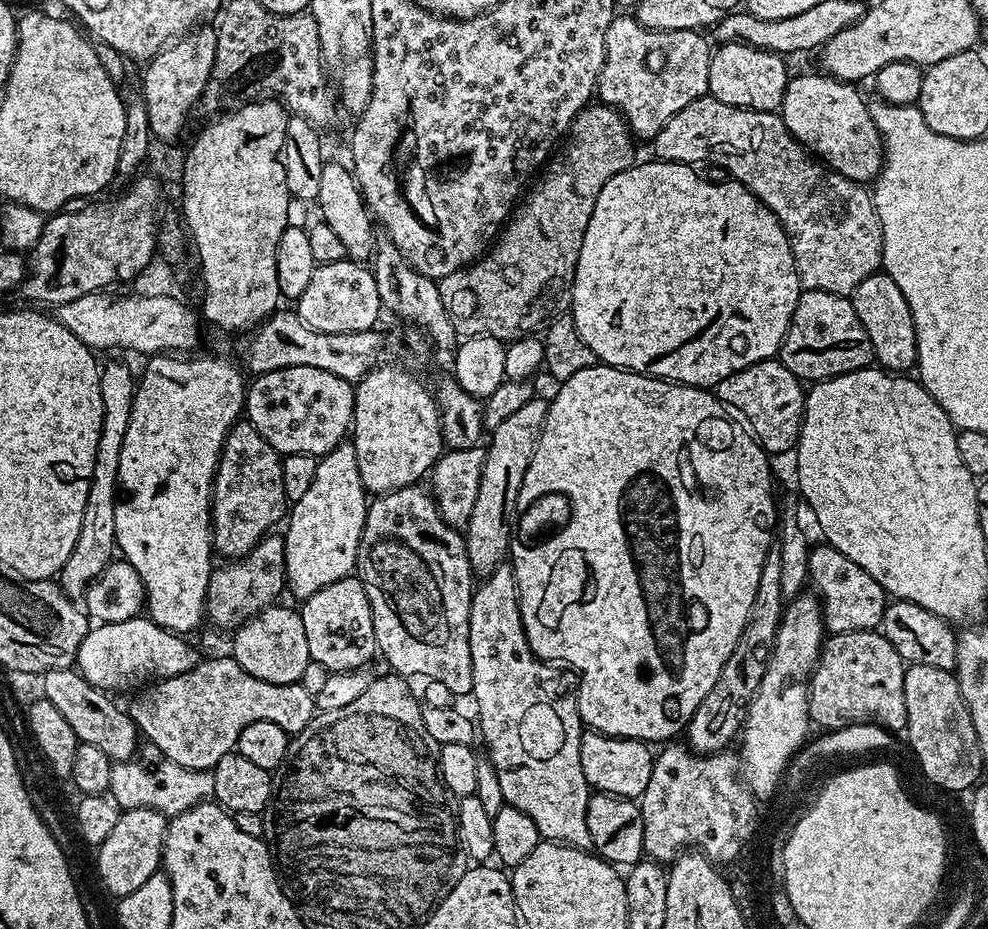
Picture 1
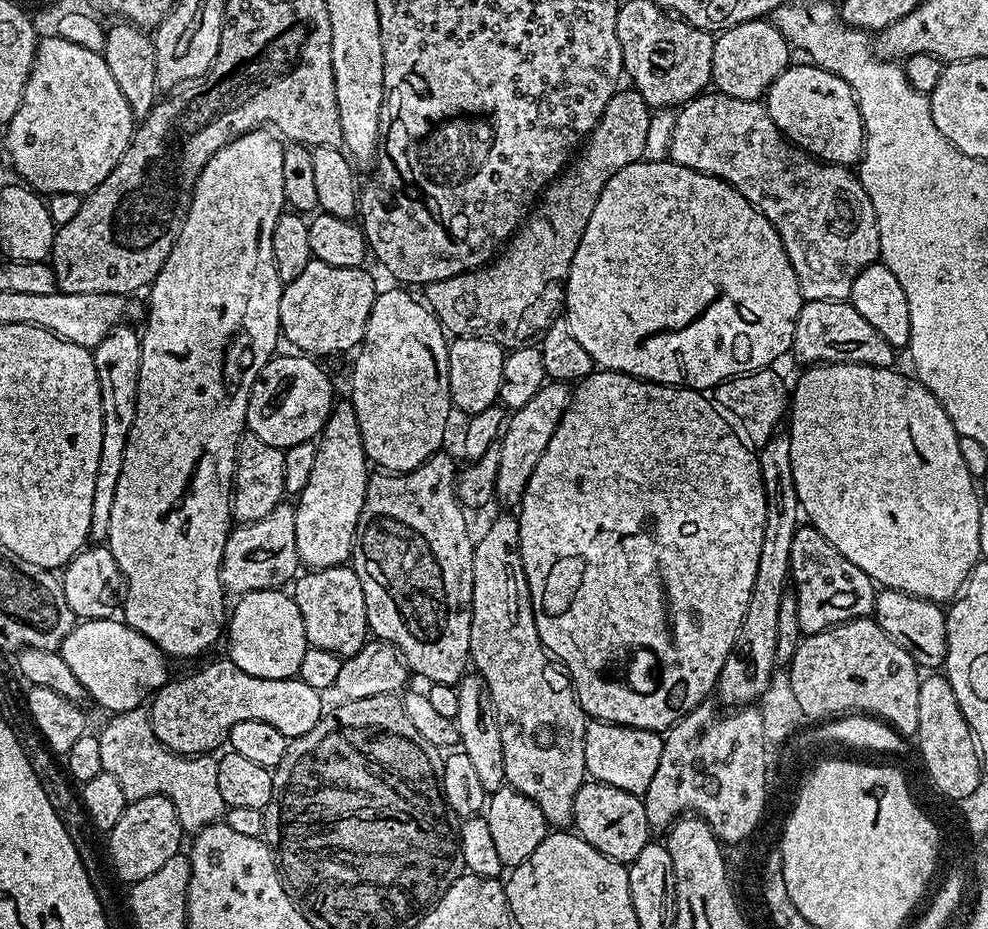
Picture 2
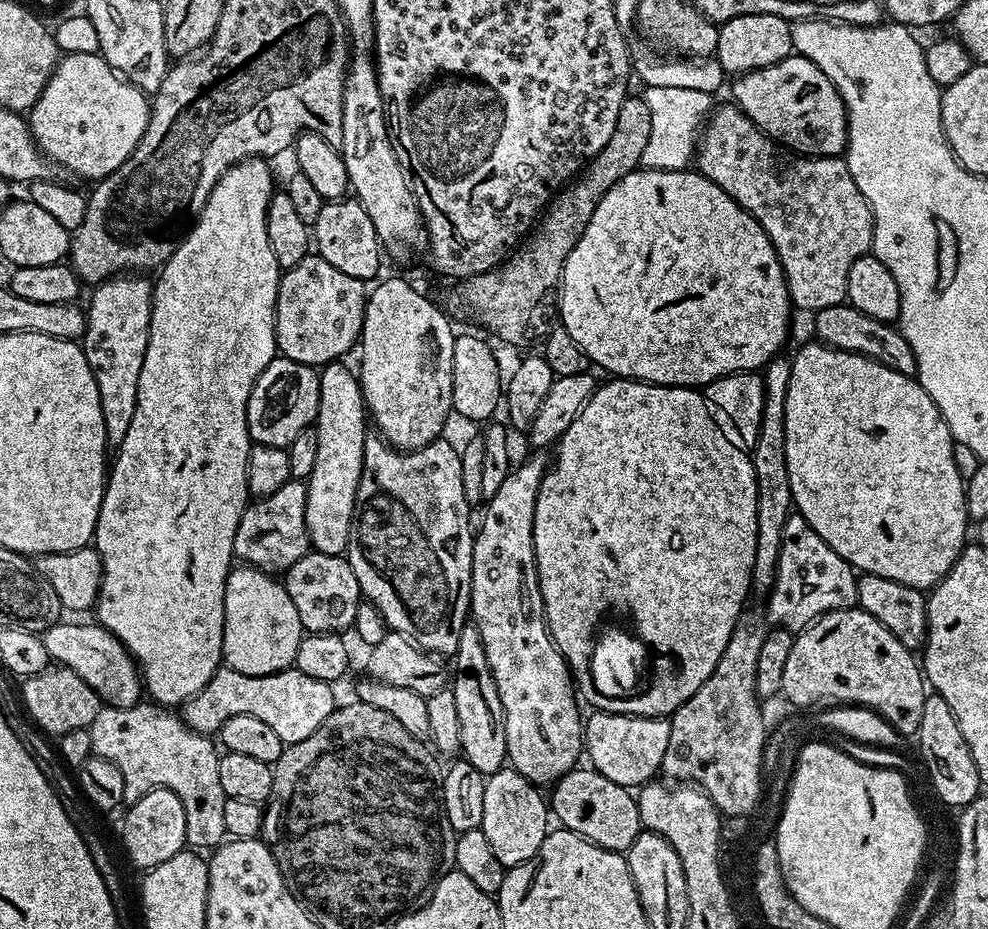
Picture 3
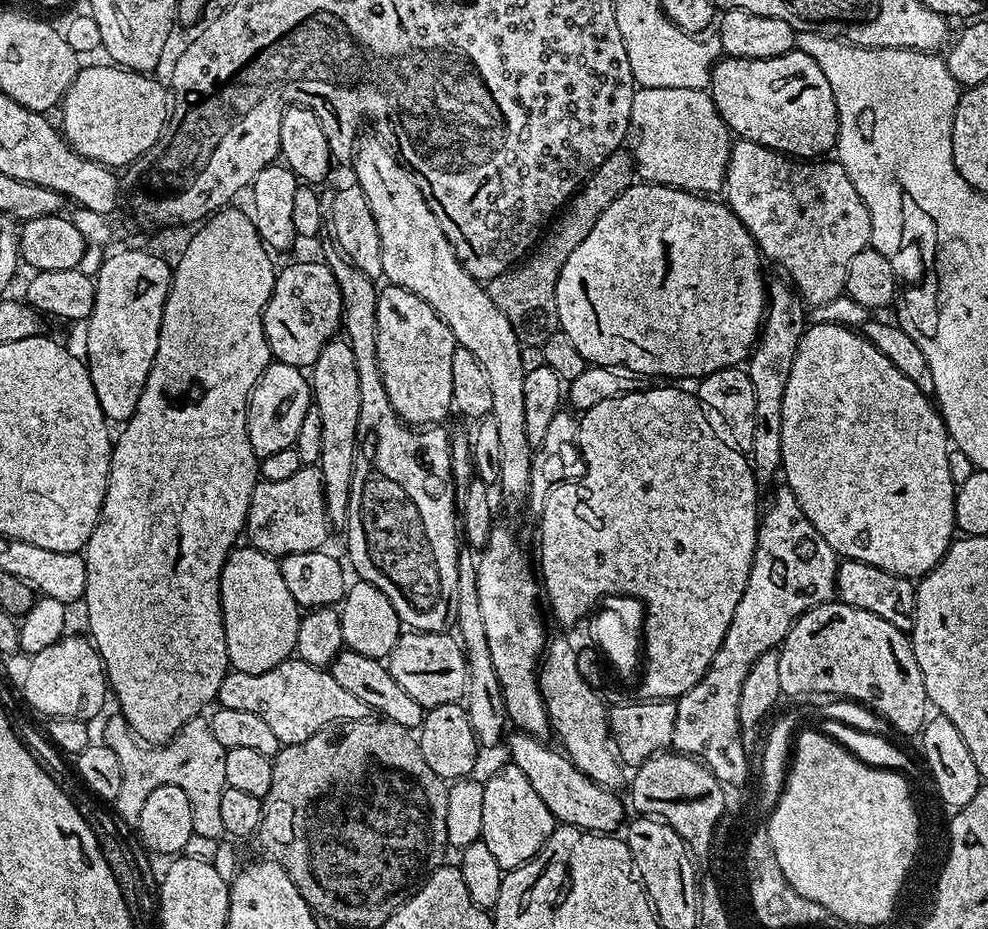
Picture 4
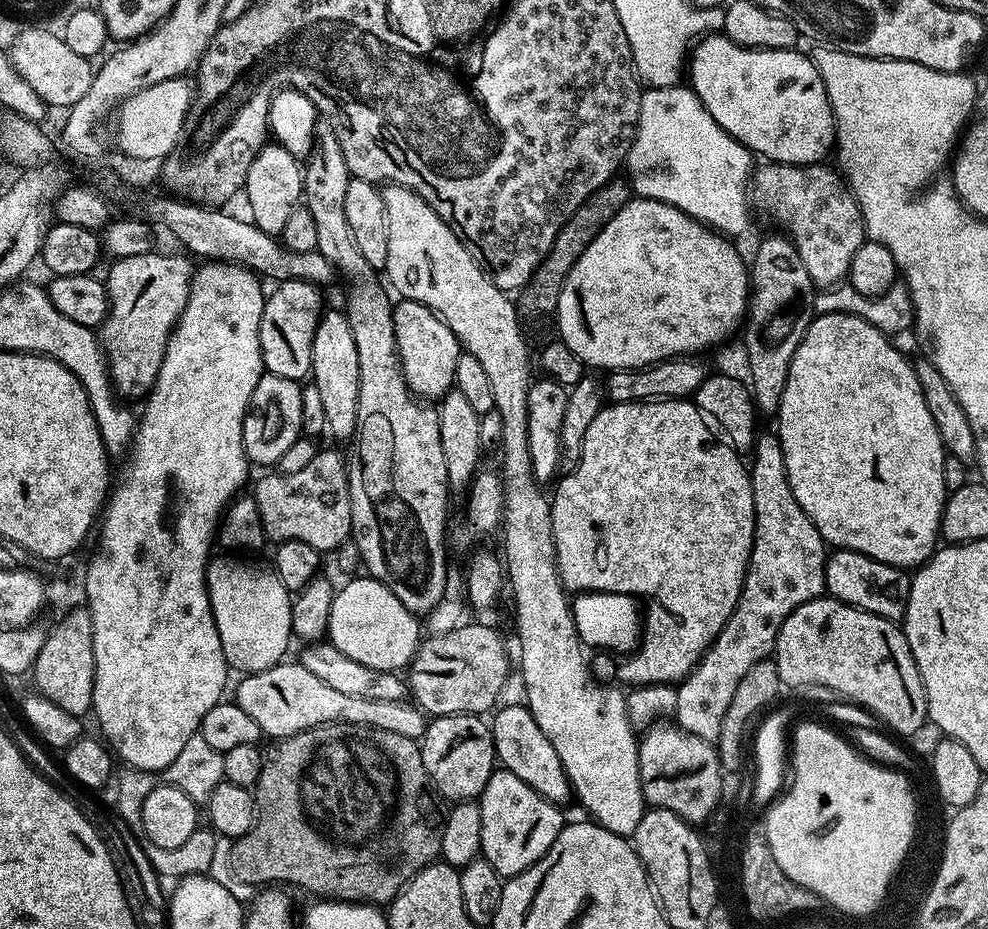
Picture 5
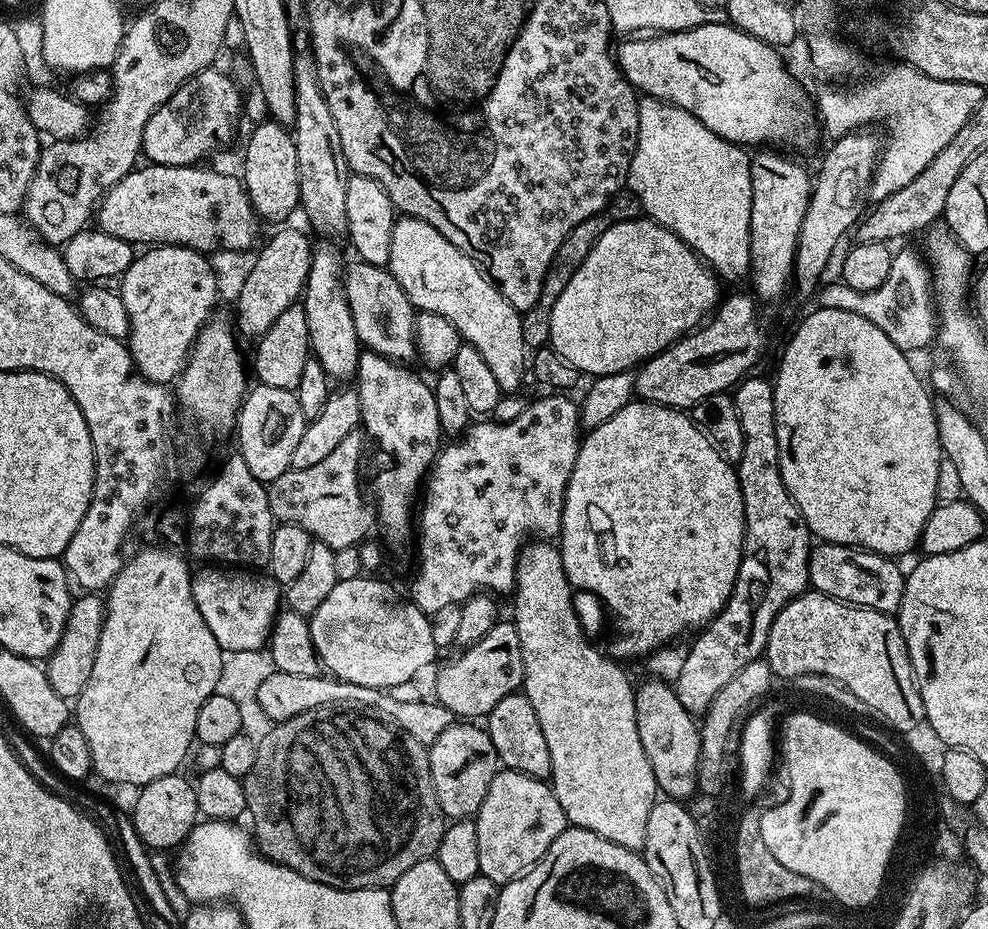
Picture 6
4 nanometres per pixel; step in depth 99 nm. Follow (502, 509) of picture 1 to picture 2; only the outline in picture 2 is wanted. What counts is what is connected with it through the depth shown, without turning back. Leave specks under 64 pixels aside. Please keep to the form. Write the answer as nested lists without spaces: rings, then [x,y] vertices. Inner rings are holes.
[[[545,382],[526,402],[526,406],[515,409],[507,417],[498,441],[500,461],[498,462],[498,480],[496,482],[495,499],[504,504],[519,505],[524,496],[526,486],[530,482],[530,474],[534,474],[534,466],[538,466],[538,458],[546,454],[546,446],[550,446],[550,438],[554,438],[554,430],[558,430],[558,422],[572,400],[573,389],[559,382]]]

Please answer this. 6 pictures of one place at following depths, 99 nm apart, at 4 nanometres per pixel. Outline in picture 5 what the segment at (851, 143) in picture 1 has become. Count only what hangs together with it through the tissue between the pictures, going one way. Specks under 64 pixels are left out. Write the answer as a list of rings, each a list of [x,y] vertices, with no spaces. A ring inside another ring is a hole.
[[[723,34],[712,35],[705,35],[691,49],[686,72],[692,75],[692,91],[698,94],[702,106],[710,110],[714,122],[718,122],[722,130],[729,132],[749,152],[757,157],[765,156],[765,161],[797,166],[821,163],[825,159],[823,156],[833,151],[836,119],[828,101],[826,86],[816,69],[815,59],[791,48],[744,48]]]

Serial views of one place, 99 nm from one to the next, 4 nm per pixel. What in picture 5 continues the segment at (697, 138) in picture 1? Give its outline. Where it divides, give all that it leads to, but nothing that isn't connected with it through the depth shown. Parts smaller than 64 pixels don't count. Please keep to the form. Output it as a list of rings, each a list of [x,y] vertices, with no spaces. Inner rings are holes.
[[[769,163],[768,176],[753,175],[750,180],[750,204],[764,216],[773,216],[781,224],[792,245],[798,250],[798,258],[802,258],[802,266],[806,266],[806,274],[810,274],[813,285],[836,286],[848,275],[848,267],[858,254],[858,246],[866,239],[864,215],[856,197],[846,190],[841,177],[824,168],[823,163],[809,164],[803,168],[794,164]]]

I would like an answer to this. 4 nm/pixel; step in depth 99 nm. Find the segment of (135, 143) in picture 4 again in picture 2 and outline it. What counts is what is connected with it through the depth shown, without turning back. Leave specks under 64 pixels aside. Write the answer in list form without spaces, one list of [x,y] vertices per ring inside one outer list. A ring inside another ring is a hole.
[[[45,36],[37,43],[36,57],[22,94],[22,102],[6,125],[8,156],[19,179],[32,191],[52,197],[58,194],[76,194],[83,197],[92,192],[118,166],[122,154],[132,141],[134,119],[126,98],[110,74],[103,55],[83,46],[74,46],[61,36]]]

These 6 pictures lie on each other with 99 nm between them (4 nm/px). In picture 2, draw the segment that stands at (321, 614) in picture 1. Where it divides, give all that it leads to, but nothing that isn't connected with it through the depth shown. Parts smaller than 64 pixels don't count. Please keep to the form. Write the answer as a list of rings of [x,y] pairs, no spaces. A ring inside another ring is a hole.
[[[339,564],[333,568],[317,568],[297,575],[294,599],[306,626],[306,638],[311,647],[328,650],[341,658],[358,654],[369,639],[366,602],[362,582],[350,566]]]

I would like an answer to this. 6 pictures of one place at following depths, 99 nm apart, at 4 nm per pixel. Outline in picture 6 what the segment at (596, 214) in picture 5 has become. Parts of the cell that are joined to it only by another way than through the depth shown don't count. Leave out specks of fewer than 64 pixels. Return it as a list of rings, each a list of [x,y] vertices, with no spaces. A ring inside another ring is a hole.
[[[624,190],[609,203],[606,215],[597,214],[586,218],[586,222],[578,222],[578,226],[574,226],[574,230],[570,230],[566,234],[562,246],[558,246],[558,254],[554,254],[554,262],[550,262],[550,270],[544,279],[540,300],[529,312],[523,313],[520,318],[522,322],[522,338],[529,349],[543,348],[551,341],[550,318],[552,317],[554,302],[558,302],[562,290],[566,290],[566,282],[570,282],[572,275],[580,269],[582,262],[590,254],[592,247],[596,245],[600,235],[608,228],[610,221],[632,220],[639,217],[641,212],[640,200],[630,190]]]

